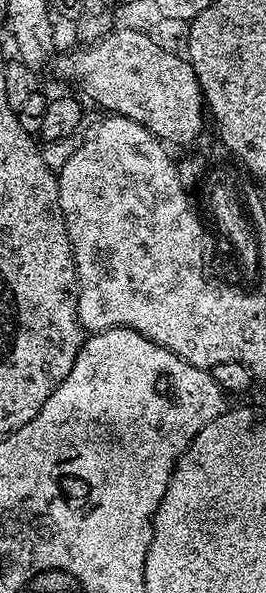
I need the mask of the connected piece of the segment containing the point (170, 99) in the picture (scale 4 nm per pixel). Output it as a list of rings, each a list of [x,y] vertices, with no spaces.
[[[120,28],[113,29],[93,44],[60,53],[53,62],[58,76],[79,86],[89,99],[105,108],[104,111],[139,122],[164,143],[189,144],[195,141],[203,128],[205,107],[194,68],[186,57],[179,57],[163,48],[145,33],[133,28]]]

